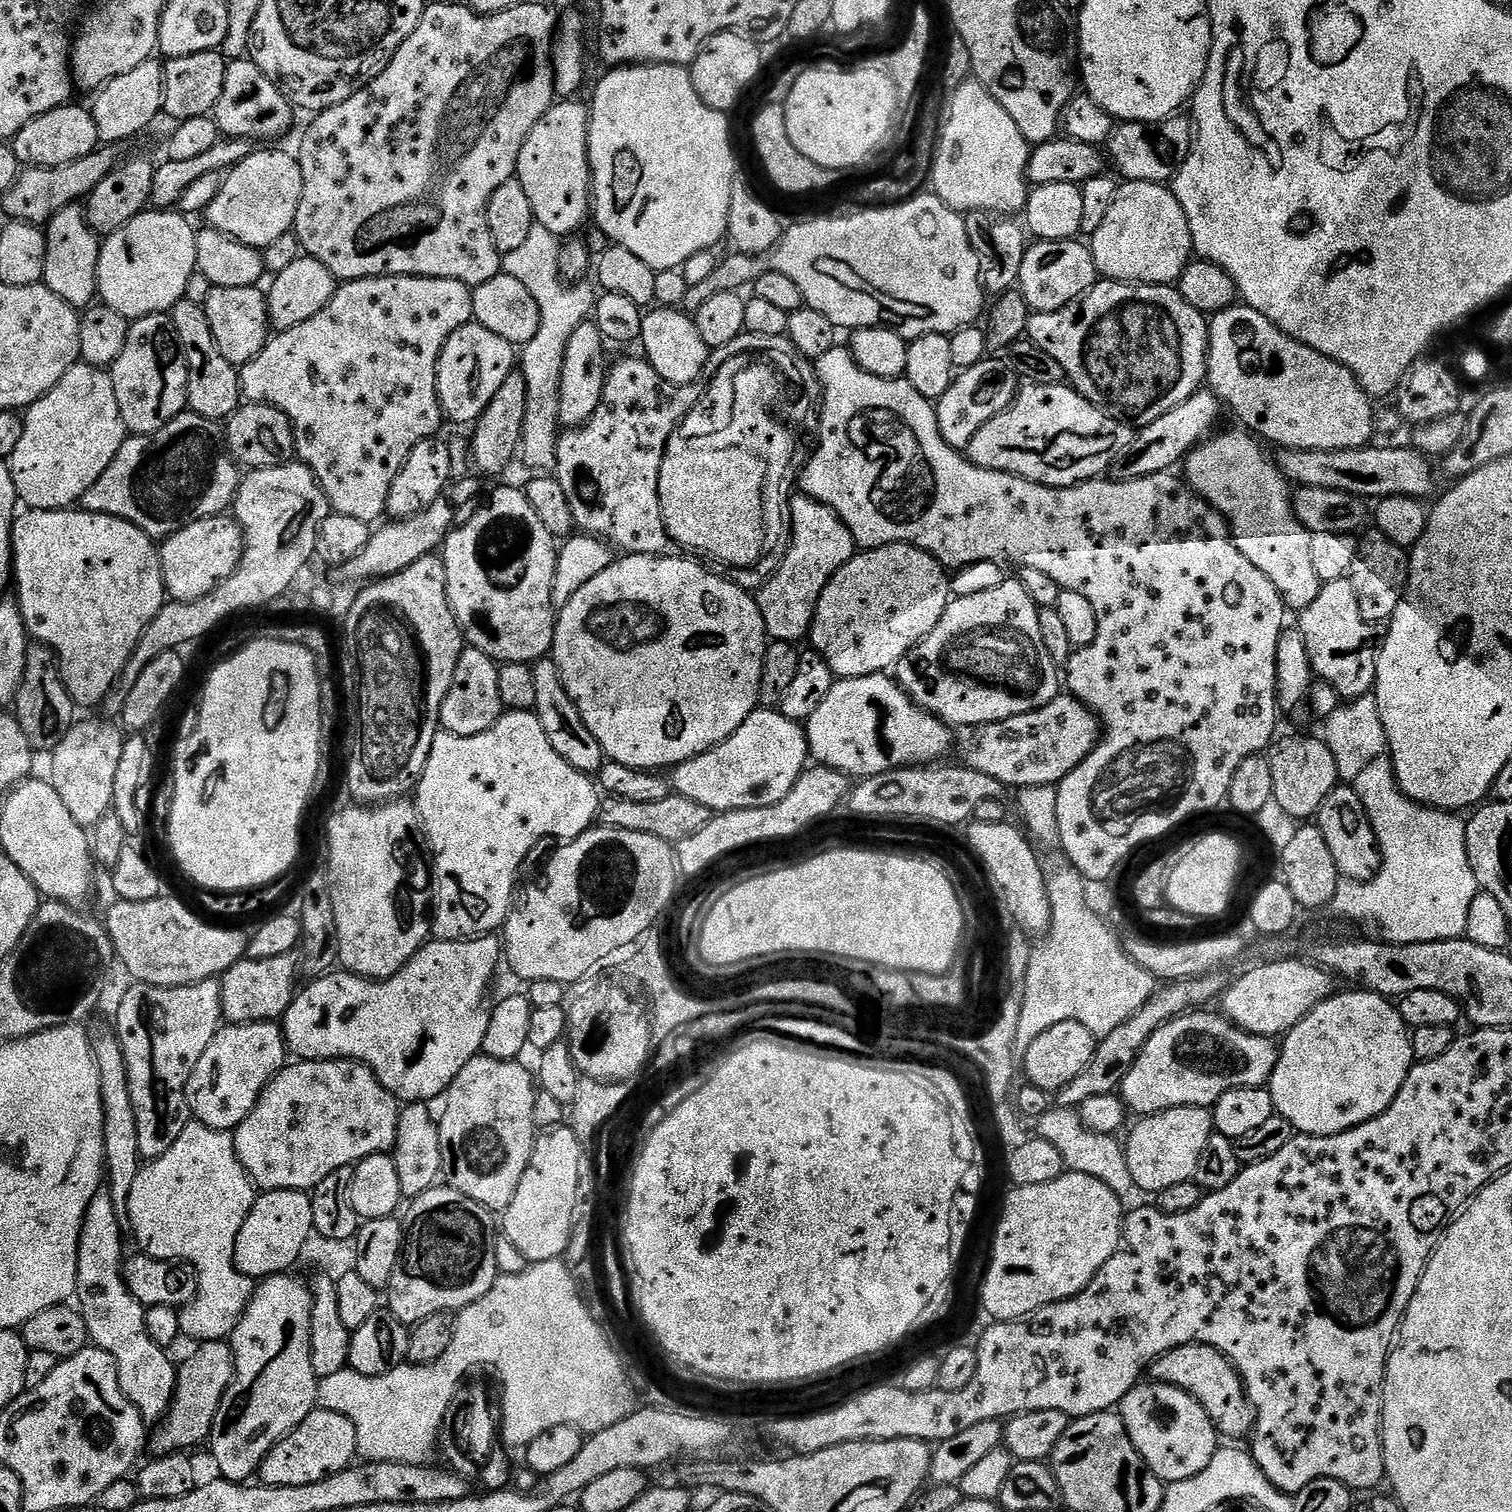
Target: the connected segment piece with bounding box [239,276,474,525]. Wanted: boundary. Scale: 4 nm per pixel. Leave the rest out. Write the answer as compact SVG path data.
M371 276L365 280L350 280L337 287L328 305L318 310L314 318L285 332L276 332L269 339L267 346L251 362L239 369L240 390L245 401L280 408L292 419L292 429L296 435L296 456L299 463L305 464L316 476L317 482L326 494L331 511L346 514L346 518L358 518L371 525L381 519L380 515L383 517L387 513L390 486L394 486L394 478L398 478L406 458L410 458L410 450L414 450L418 442L433 439L439 433L436 431L439 430L440 423L445 423L446 417L440 409L438 398L436 367L450 334L454 334L462 326L473 323L473 320L472 289L467 284L454 282L450 278Z

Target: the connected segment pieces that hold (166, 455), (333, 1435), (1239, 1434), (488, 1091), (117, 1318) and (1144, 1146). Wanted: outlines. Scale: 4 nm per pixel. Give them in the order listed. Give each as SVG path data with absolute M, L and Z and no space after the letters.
M185 410L173 418L162 430L158 430L150 436L129 435L127 439L125 439L124 445L118 450L114 462L110 462L110 466L106 466L106 474L102 474L102 478L98 478L98 482L94 482L94 486L90 486L90 490L86 490L82 501L83 507L89 512L97 512L98 514L106 514L114 518L129 520L130 523L134 526L138 526L145 534L153 538L167 538L173 536L178 530L182 530L186 526L190 526L199 520L205 520L211 516L225 515L225 513L233 507L236 491L240 489L242 468L241 465L232 459L231 455L225 454L222 451L222 432L221 429L219 432L216 428L219 428L217 421L207 420L199 416L197 412Z
M317 1407L315 1412L307 1416L289 1436L284 1436L270 1450L270 1454L262 1462L258 1473L261 1484L270 1486L310 1486L310 1482L322 1482L322 1478L330 1478L342 1470L353 1467L357 1459L354 1422L342 1414Z
M1197 1343L1171 1348L1153 1362L1150 1376L1157 1384L1169 1384L1186 1390L1186 1394L1194 1397L1202 1410L1206 1410L1210 1422L1221 1437L1229 1436L1232 1442L1240 1442L1243 1436L1244 1439L1251 1437L1256 1427L1256 1412L1248 1402L1248 1395L1244 1393L1244 1384L1236 1373L1236 1367L1218 1349Z
M475 1056L448 1087L442 1100L444 1113L438 1116L440 1157L447 1183L493 1214L510 1206L538 1135L534 1122L538 1084L522 1065L520 1060Z
M98 1190L92 1195L90 1206L84 1215L82 1230L80 1231L80 1241L78 1242L78 1278L76 1279L75 1303L86 1322L89 1341L95 1347L101 1348L110 1358L114 1358L116 1369L118 1370L118 1386L122 1386L122 1394L126 1394L135 1408L140 1412L140 1416L146 1422L156 1422L161 1419L162 1414L167 1413L168 1406L172 1402L172 1393L176 1390L177 1365L172 1365L169 1353L165 1349L158 1347L150 1338L145 1324L145 1307L135 1300L130 1294L130 1290L124 1281L124 1236L120 1233L122 1228L122 1217L116 1213L116 1207L112 1201L112 1196L107 1190Z
M1171 1108L1153 1116L1135 1121L1127 1133L1124 1144L1126 1162L1130 1166L1130 1178L1137 1189L1149 1194L1166 1190L1166 1186L1178 1186L1178 1182L1193 1179L1198 1170L1198 1158L1206 1142L1214 1134L1212 1114L1207 1108Z

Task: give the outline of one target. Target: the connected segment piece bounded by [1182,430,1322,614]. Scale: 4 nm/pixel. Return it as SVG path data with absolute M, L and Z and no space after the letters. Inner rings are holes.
M1220 430L1209 436L1204 443L1197 444L1183 461L1182 476L1193 492L1197 492L1214 511L1228 521L1230 535L1238 550L1242 550L1242 554L1246 554L1246 558L1250 558L1250 562L1254 562L1254 566L1258 566L1258 570L1262 570L1262 574L1274 582L1278 594L1284 600L1285 609L1292 611L1293 608L1293 613L1299 614L1306 610L1306 606L1310 606L1310 602L1314 602L1314 598L1318 598L1322 583L1314 570L1314 561L1310 559L1312 533L1307 532L1298 522L1292 509L1293 489L1290 481L1280 471L1280 465L1270 452L1268 456L1269 449L1253 433L1239 431Z

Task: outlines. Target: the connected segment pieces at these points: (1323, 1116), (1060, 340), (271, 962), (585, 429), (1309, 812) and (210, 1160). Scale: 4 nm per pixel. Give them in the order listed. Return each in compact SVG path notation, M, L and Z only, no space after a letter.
M1341 991L1323 1000L1286 1033L1279 1045L1280 1057L1270 1081L1274 1106L1297 1133L1305 1136L1333 1136L1381 1116L1398 1098L1398 1090L1402 1090L1416 1060L1410 1029L1399 1007L1377 992L1352 991L1356 992Z
M1101 279L1083 296L1062 306L1062 310L1032 312L1027 339L1062 365L1065 381L1078 395L1098 406L1110 418L1139 430L1158 422L1186 398L1201 391L1208 374L1208 320L1194 310L1186 298L1167 284L1137 284Z
M292 954L265 960L247 958L239 960L220 980L223 1019L228 1024L253 1024L263 1020L279 1021L292 999L296 997L298 991L296 972L298 976L298 960Z
M647 359L620 360L611 365L598 410L580 428L569 428L557 439L555 477L570 502L576 528L589 536L608 541L613 549L633 556L678 556L682 549L675 544L662 522L658 502L658 478L666 450L666 438L672 425L688 411L695 387L666 382L652 369Z
M1292 736L1289 740L1279 740L1275 741L1268 756L1270 775L1274 777L1272 799L1295 821L1311 821L1308 819L1319 813L1322 802L1326 802L1328 795L1341 783L1334 754L1330 754L1330 746L1317 737L1315 740L1312 736Z
M189 1122L186 1130L182 1130L182 1134L178 1134L178 1138L174 1142L174 1146L170 1146L170 1150L166 1150L166 1154L162 1154L157 1160L147 1161L141 1167L138 1178L134 1178L134 1186L130 1186L130 1196L128 1198L128 1214L126 1224L132 1227L132 1232L136 1235L136 1240L140 1243L139 1251L145 1256L152 1256L156 1260L166 1260L169 1262L183 1262L187 1267L196 1273L196 1296L184 1305L179 1311L179 1326L183 1337L190 1337L197 1343L206 1341L225 1341L231 1337L234 1326L240 1321L241 1314L244 1313L245 1307L252 1300L255 1292L255 1281L248 1276L244 1276L234 1266L234 1242L238 1238L238 1230L242 1230L242 1222L246 1222L246 1218L250 1214L250 1210L254 1206L258 1189L248 1177L248 1172L242 1166L242 1162L236 1153L236 1141L232 1132L215 1132L210 1126Z

